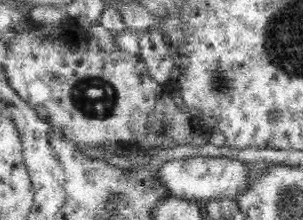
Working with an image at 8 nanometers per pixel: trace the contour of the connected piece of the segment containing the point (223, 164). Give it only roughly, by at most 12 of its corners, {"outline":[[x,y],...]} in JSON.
{"outline":[[181,158],[157,163],[169,197],[233,200],[244,162]]}

